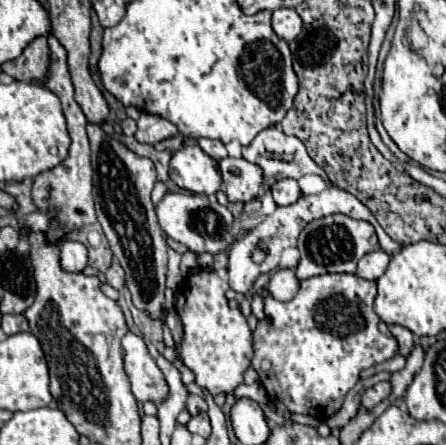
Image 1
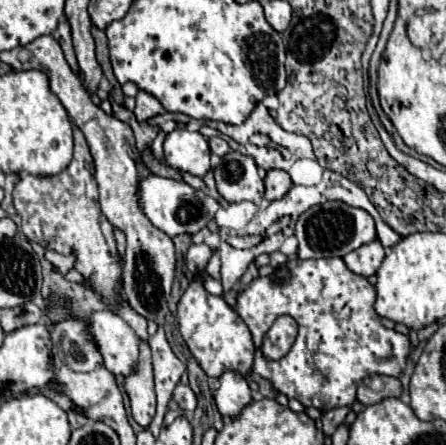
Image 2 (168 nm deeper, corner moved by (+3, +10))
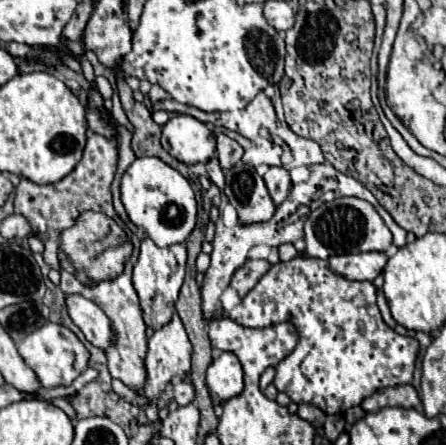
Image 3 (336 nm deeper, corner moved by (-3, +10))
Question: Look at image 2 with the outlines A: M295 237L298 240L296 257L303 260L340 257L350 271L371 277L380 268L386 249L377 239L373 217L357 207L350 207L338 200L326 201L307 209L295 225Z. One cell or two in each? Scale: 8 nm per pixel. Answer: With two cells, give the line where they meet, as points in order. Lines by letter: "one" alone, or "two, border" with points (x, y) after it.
A: two, border (376, 239), (362, 244), (342, 257)

